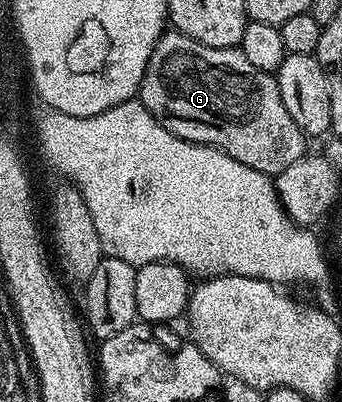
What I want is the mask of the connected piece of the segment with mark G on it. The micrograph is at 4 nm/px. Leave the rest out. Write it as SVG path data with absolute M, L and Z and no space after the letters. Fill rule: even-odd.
M177 31L163 32L162 38L156 43L156 47L148 59L148 67L144 71L144 79L142 80L140 90L140 100L144 107L147 108L147 111L150 112L163 127L171 132L172 135L178 136L181 140L191 141L196 145L220 149L226 156L236 159L240 163L244 163L244 167L252 167L256 171L267 175L282 173L284 167L296 163L307 152L306 144L308 144L308 138L305 133L300 131L300 127L296 127L292 115L288 115L288 107L284 107L284 99L280 99L280 87L278 86L277 76L252 67L252 63L248 63L248 59L244 59L244 55L237 48L217 49L216 47L208 47L199 41L194 41L188 35Z

